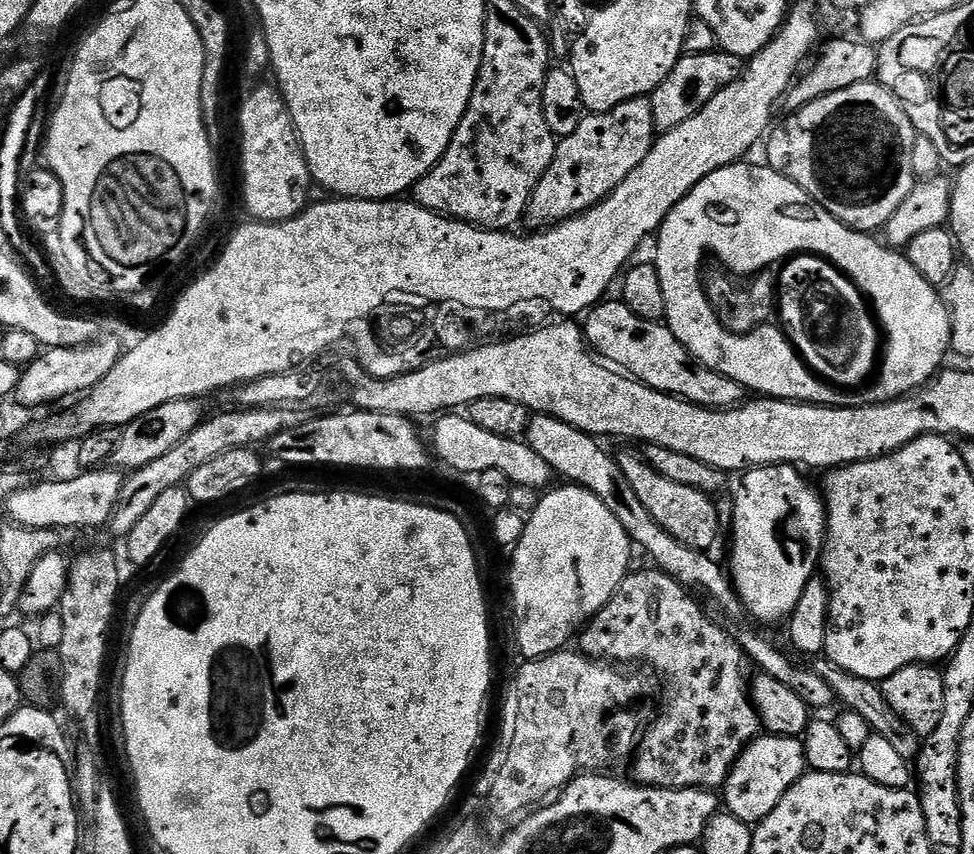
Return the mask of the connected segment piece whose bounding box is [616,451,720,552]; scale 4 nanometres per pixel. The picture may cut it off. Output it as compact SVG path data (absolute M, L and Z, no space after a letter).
M639 451L619 453L616 461L622 474L626 474L626 482L630 482L634 494L638 494L642 506L650 510L650 518L654 518L654 522L658 522L666 534L699 552L712 550L720 536L720 512L716 509L717 501L713 497L707 496L702 490L694 490L694 486L682 486L682 482L670 482L670 478L662 478L654 466L644 461Z

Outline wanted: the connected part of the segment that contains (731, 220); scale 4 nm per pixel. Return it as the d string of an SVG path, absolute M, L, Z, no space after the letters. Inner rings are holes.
M741 162L731 164L722 170L714 170L662 222L660 231L655 237L656 257L654 263L658 270L658 278L662 278L662 295L666 298L666 314L664 320L668 329L686 346L686 350L700 364L705 364L710 370L718 370L726 374L726 378L734 378L746 390L754 391L764 398L774 400L794 400L802 404L821 404L823 408L856 408L860 404L886 404L917 388L924 387L945 363L944 355L949 355L952 343L952 319L944 297L938 291L937 285L926 282L918 270L908 261L903 251L897 250L887 243L881 242L875 235L860 232L843 224L834 214L827 212L816 199L802 186L798 186L781 172L756 164ZM704 245L708 250L714 250L717 259L724 264L725 269L732 274L755 274L764 271L768 260L776 261L776 256L784 256L784 252L792 252L792 248L821 248L828 256L836 256L872 296L876 296L876 304L880 304L880 316L884 316L884 324L888 324L888 332L892 332L892 349L888 355L888 365L880 384L872 388L872 392L864 392L864 396L847 396L845 392L832 392L832 388L824 388L824 384L816 384L804 368L800 368L800 360L788 352L788 344L776 336L776 332L764 334L756 344L754 352L736 352L736 358L724 368L724 344L728 336L720 332L720 324L712 320L712 312L708 312L708 304L704 304L704 296L700 296L700 284L696 284L696 264L700 264L700 252Z

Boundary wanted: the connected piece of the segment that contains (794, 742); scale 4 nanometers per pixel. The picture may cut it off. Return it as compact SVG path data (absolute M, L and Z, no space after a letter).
M761 734L744 749L722 789L722 804L734 818L755 826L782 802L782 794L804 775L804 741L794 736Z

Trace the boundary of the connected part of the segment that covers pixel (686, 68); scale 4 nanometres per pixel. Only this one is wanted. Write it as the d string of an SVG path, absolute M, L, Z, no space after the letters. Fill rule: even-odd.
M723 50L681 56L674 70L670 70L670 74L666 74L664 81L650 94L657 133L674 130L674 126L682 126L686 118L694 118L694 114L701 112L710 98L717 96L723 88L730 86L730 82L738 79L745 67L741 57Z

